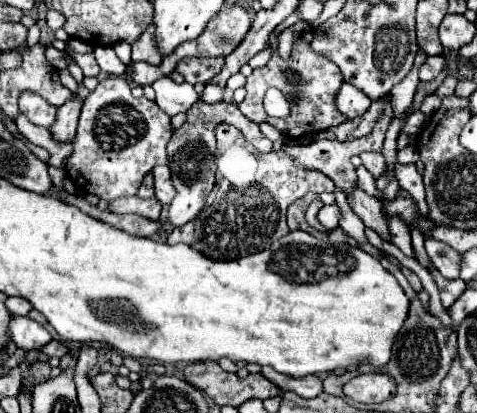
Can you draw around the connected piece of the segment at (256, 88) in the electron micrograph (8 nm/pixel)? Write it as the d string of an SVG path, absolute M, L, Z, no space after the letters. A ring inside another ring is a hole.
M280 33L276 35L270 34L270 47L274 49L270 61L264 67L258 67L252 71L252 75L246 81L246 99L240 103L240 111L256 121L256 123L270 123L272 127L276 127L280 133L284 133L286 137L294 137L300 139L304 135L312 135L324 129L330 129L330 123L342 123L346 121L346 117L334 109L334 91L338 91L338 87L342 85L342 73L338 71L338 67L334 63L330 63L328 59L324 59L322 55L314 53L310 49L308 43L296 39L294 47L292 47L292 55L288 61L282 61L276 55L276 45L278 45ZM268 87L290 87L286 91L286 97L290 101L290 115L286 119L272 119L266 115L262 99Z

